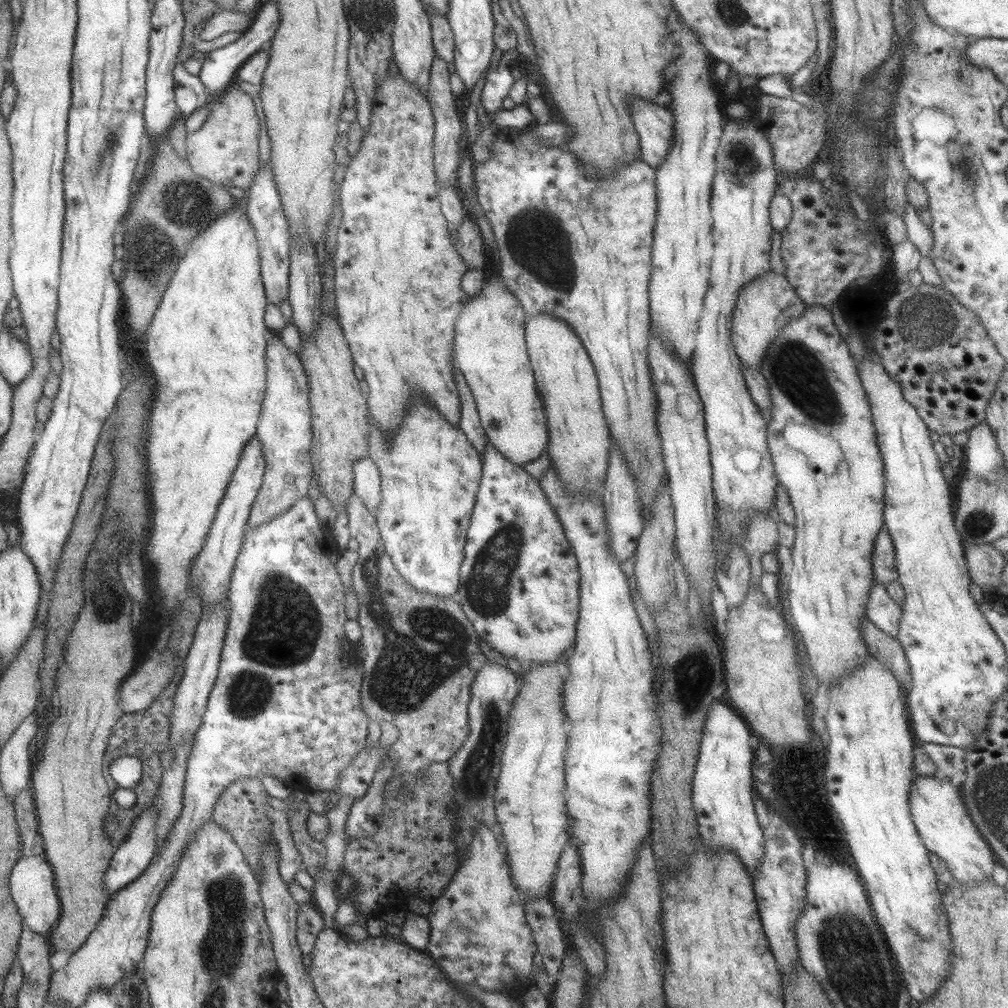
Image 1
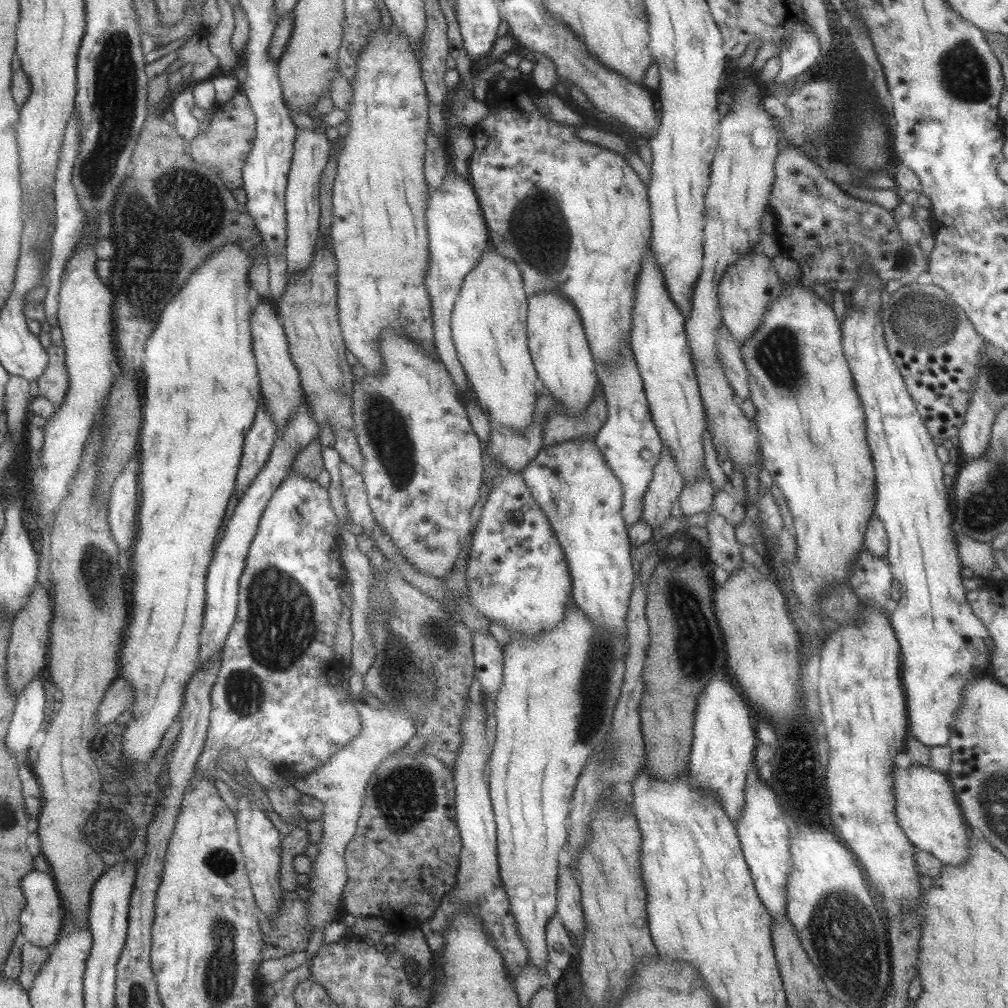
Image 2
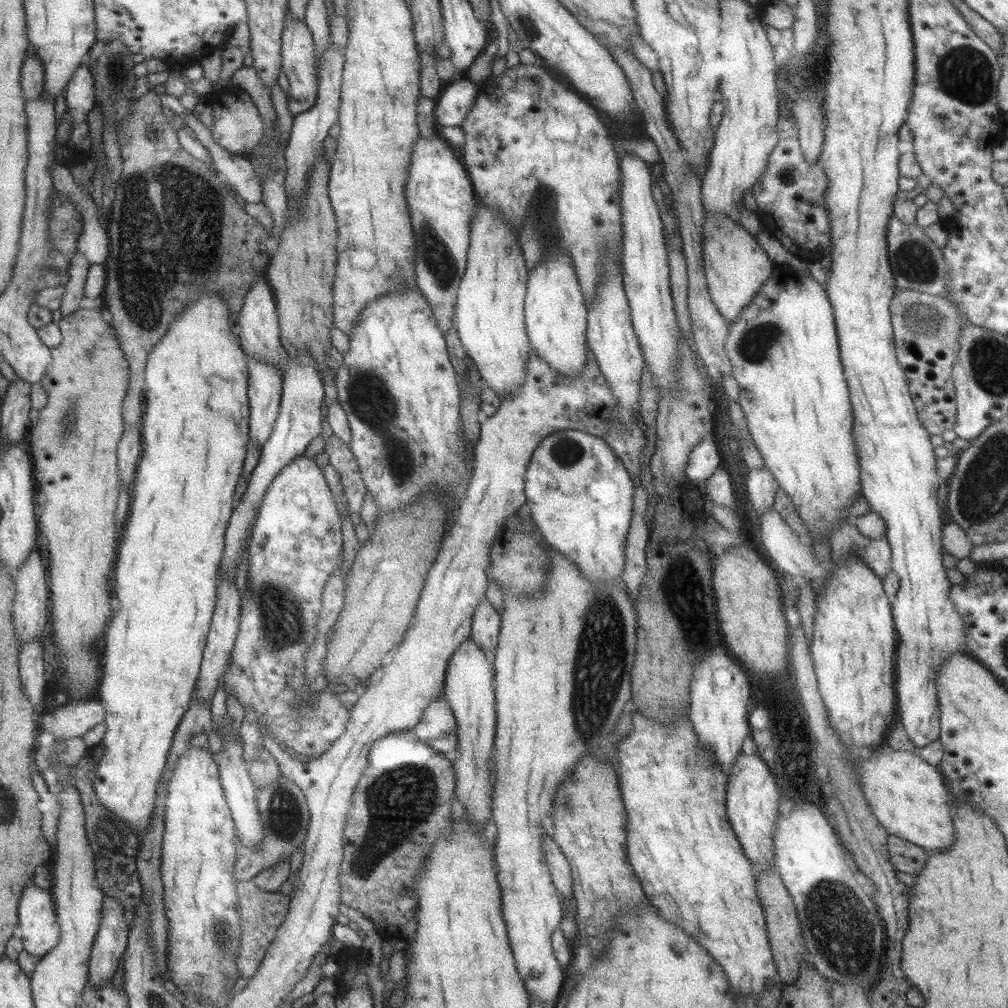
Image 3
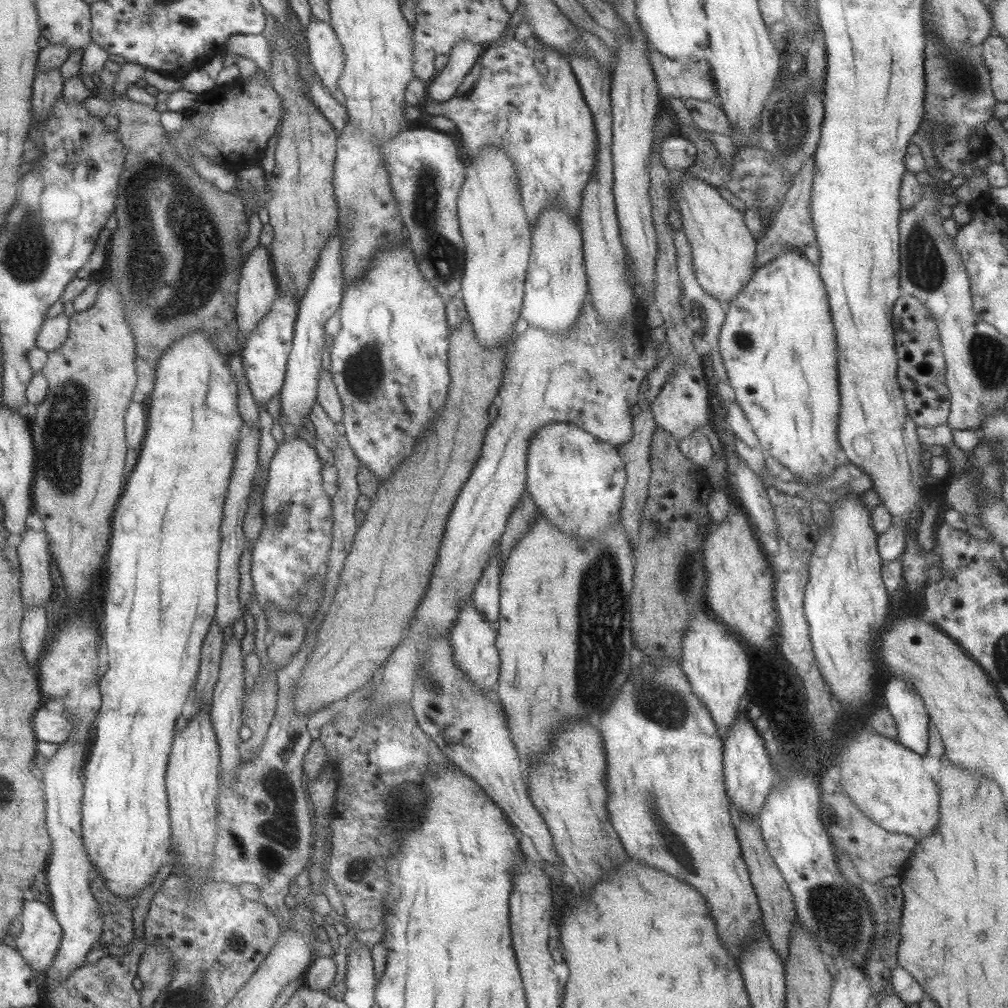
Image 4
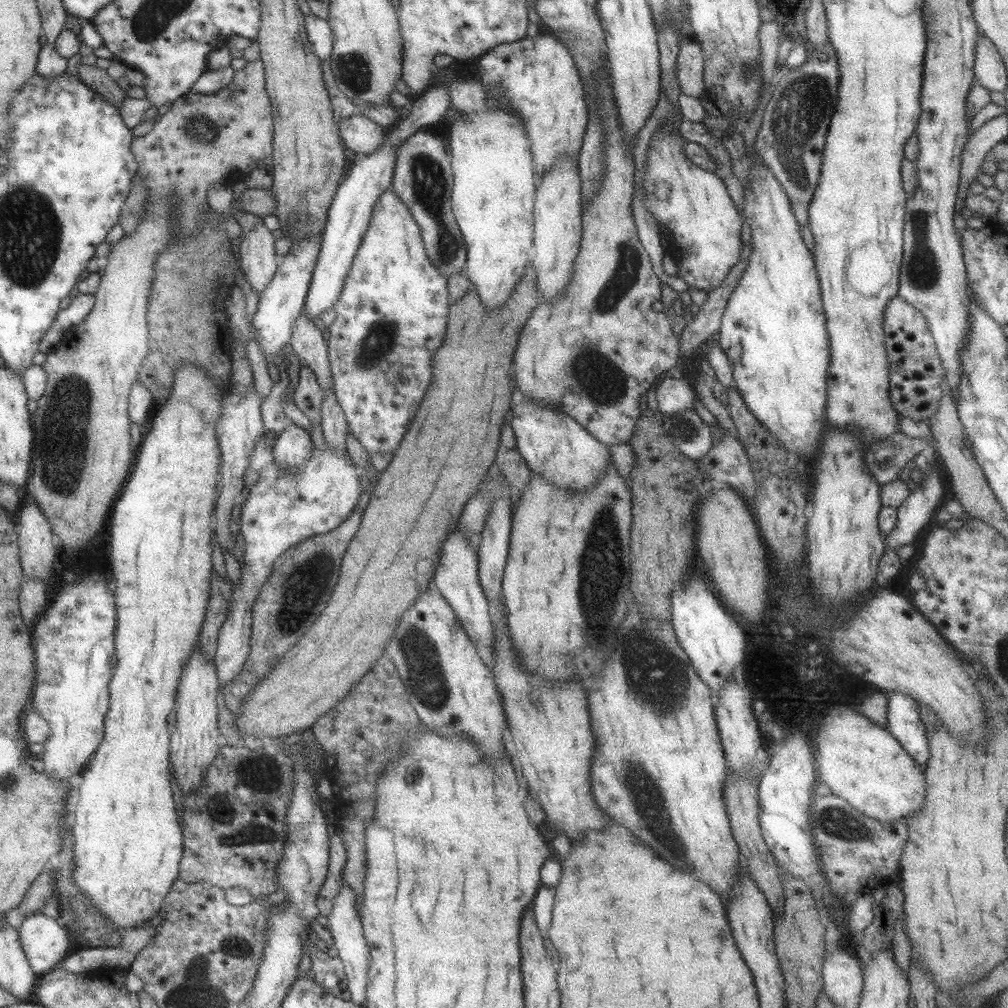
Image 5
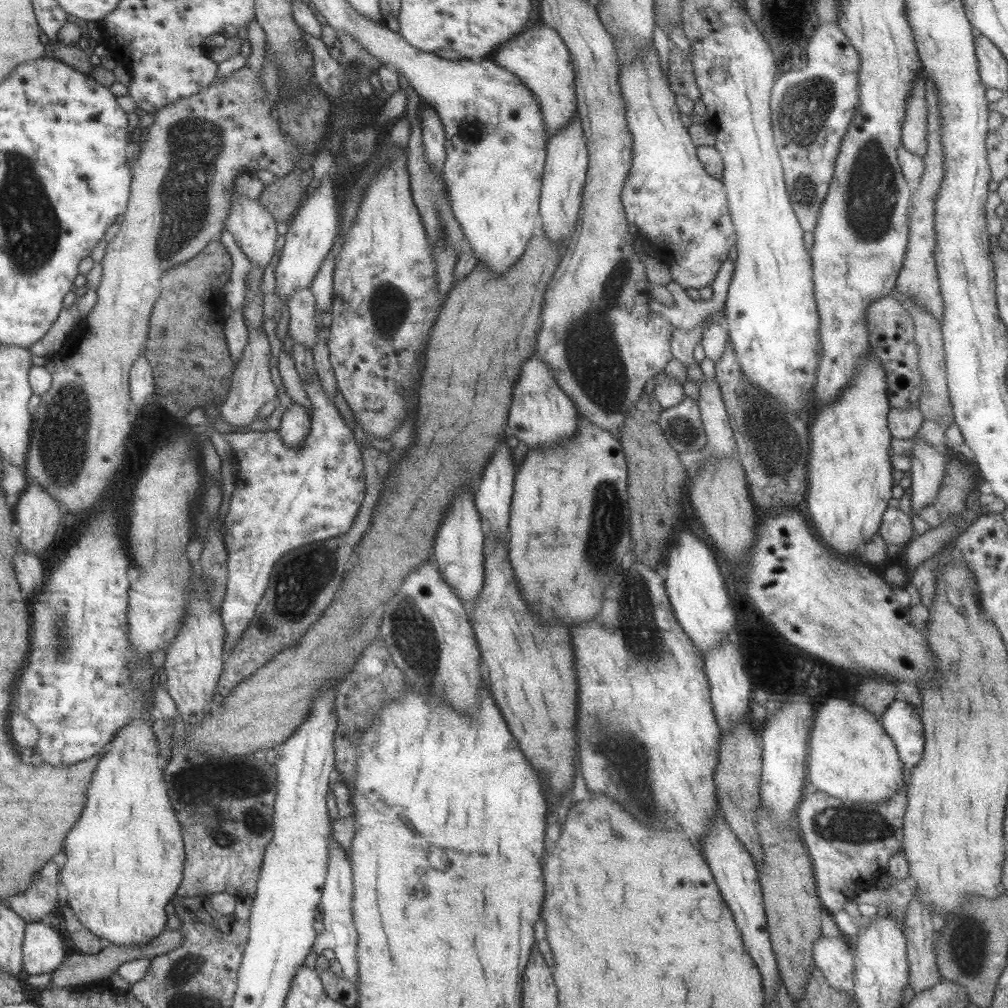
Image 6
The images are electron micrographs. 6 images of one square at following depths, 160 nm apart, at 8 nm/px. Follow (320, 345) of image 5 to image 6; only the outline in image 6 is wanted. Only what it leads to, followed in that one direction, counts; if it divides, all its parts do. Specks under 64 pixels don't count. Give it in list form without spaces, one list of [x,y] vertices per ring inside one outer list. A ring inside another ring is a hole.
[[[298,288],[286,302],[287,331],[294,342],[300,342],[313,352],[316,345],[316,304],[308,288]]]

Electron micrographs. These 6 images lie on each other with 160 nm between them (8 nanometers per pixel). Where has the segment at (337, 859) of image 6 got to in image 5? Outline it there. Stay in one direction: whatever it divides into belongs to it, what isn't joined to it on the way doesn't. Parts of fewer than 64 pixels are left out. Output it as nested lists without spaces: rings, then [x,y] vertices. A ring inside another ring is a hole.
[[[340,878],[339,893],[331,900],[331,903],[331,912],[327,916],[327,929],[333,939],[333,946],[337,950],[337,958],[342,962],[343,981],[347,984],[347,991],[350,992],[350,1001],[363,1006],[366,1001],[367,971],[370,961],[369,945],[363,938],[361,922],[355,913],[355,893],[349,889],[343,878]]]

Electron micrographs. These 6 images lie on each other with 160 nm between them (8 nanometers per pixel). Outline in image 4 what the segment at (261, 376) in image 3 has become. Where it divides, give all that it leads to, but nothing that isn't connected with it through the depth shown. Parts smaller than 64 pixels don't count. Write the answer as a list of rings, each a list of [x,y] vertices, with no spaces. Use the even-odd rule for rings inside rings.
[[[279,290],[268,313],[257,322],[257,326],[247,337],[246,345],[243,347],[241,366],[251,391],[251,397],[259,409],[266,407],[271,397],[280,392],[281,385],[284,383],[286,362],[292,347],[298,304],[299,300],[296,300],[294,296]]]

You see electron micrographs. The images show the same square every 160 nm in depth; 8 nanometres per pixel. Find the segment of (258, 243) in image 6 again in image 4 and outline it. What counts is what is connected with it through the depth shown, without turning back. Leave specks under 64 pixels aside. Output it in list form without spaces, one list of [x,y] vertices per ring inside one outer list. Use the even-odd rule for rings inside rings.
[[[257,245],[240,268],[236,296],[236,327],[248,337],[279,293],[267,247]]]

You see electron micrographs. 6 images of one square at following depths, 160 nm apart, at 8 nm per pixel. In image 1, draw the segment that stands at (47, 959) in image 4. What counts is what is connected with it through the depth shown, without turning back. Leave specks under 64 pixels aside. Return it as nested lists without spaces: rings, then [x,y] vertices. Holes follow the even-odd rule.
[[[23,855],[19,860],[16,860],[15,866],[10,870],[9,893],[15,907],[17,907],[22,924],[25,924],[30,931],[45,937],[51,929],[57,926],[59,916],[61,916],[61,902],[59,902],[54,886],[51,865],[43,855]]]

